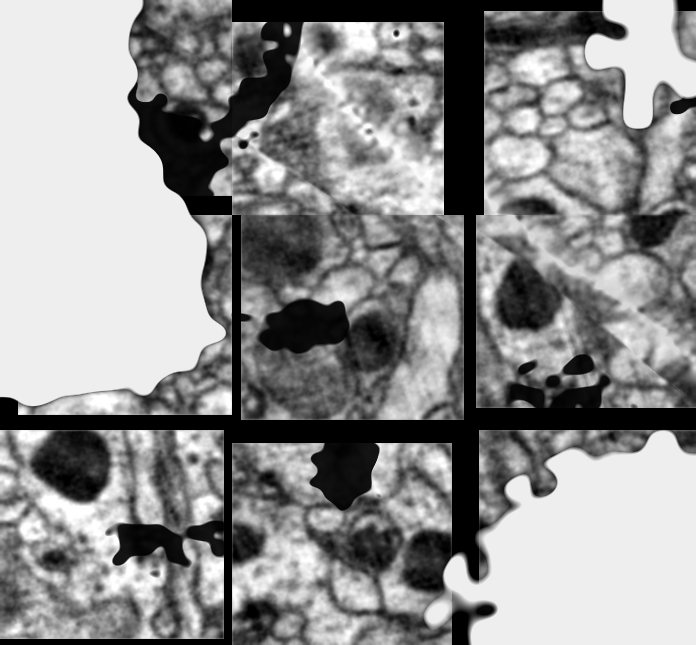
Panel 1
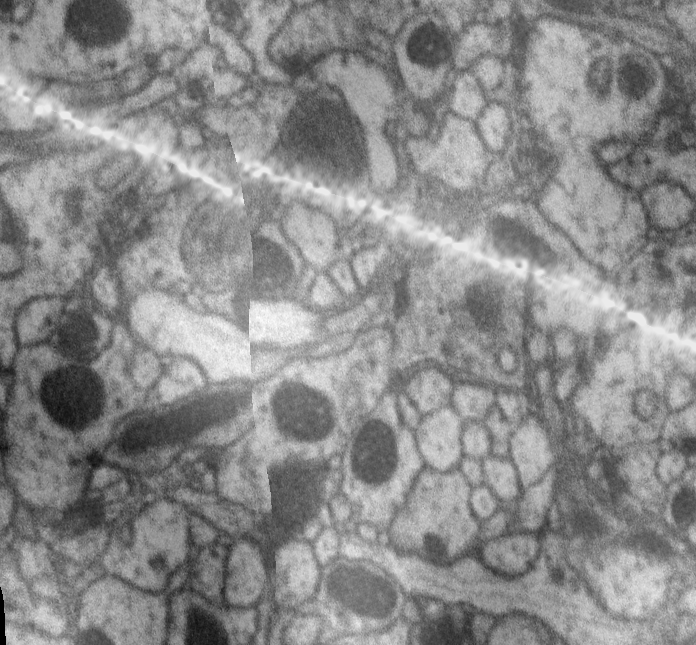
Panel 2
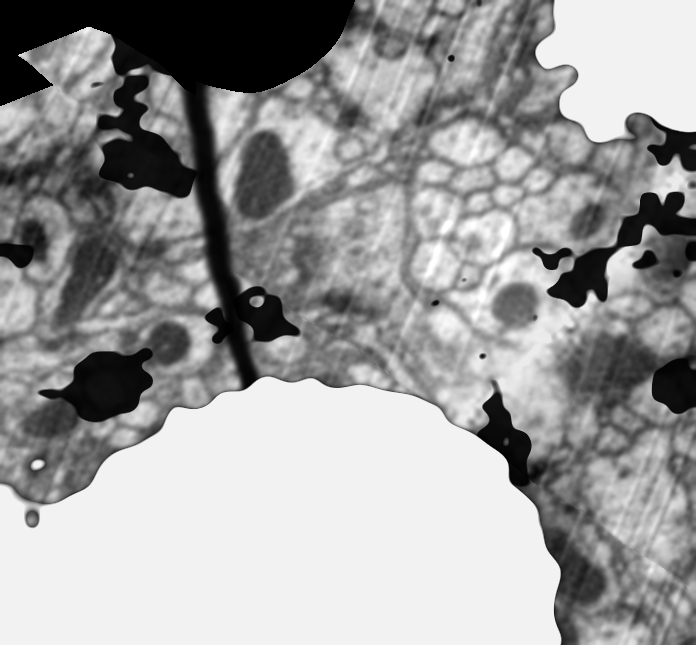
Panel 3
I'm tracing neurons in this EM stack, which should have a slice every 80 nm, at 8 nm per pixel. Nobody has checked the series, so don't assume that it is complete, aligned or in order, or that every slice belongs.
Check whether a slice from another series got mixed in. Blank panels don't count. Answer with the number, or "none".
none

